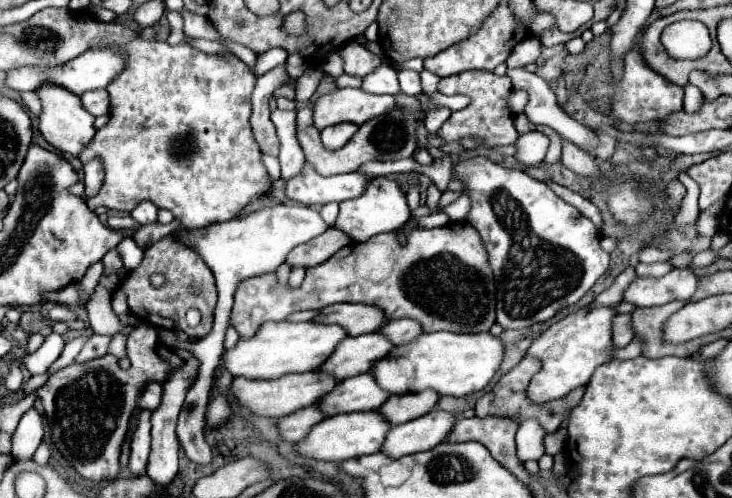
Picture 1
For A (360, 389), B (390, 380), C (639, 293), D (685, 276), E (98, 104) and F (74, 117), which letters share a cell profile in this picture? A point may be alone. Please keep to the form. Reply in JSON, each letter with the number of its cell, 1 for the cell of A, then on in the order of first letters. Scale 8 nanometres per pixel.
{"A":1,"B":2,"C":3,"D":3,"E":4,"F":5}

